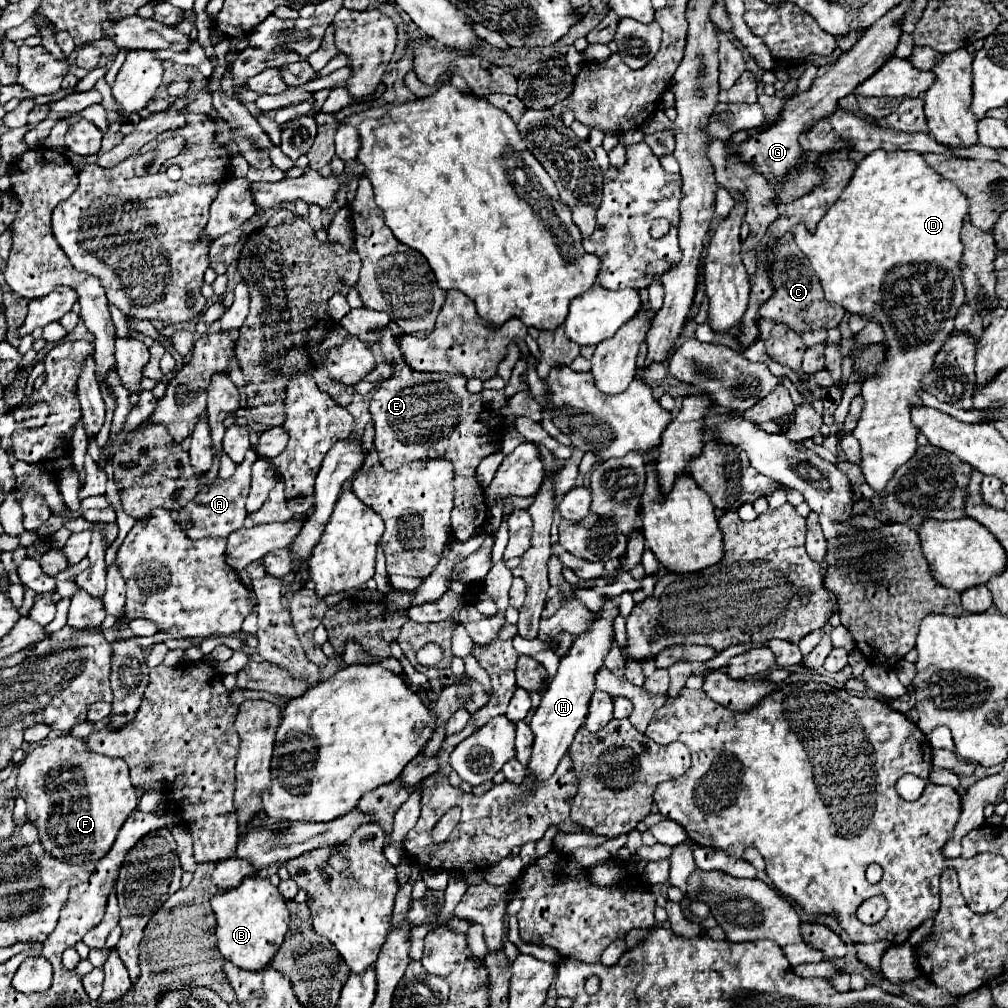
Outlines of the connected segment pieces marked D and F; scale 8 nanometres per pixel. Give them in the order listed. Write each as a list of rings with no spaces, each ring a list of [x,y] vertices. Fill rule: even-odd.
[[[877,149],[877,153],[869,153],[857,163],[841,197],[817,223],[815,231],[807,231],[805,225],[795,225],[793,229],[795,243],[809,259],[811,269],[817,273],[825,291],[825,299],[829,303],[843,305],[851,313],[873,317],[873,321],[881,323],[885,329],[885,343],[889,347],[887,361],[873,377],[863,383],[861,395],[865,405],[857,427],[851,431],[861,445],[859,467],[867,485],[875,491],[875,497],[869,499],[871,507],[867,511],[867,515],[875,519],[881,517],[877,511],[881,507],[879,493],[891,481],[893,473],[917,451],[919,431],[911,423],[909,411],[913,405],[921,405],[917,397],[917,391],[921,389],[919,381],[933,369],[935,353],[955,331],[953,317],[957,307],[965,301],[965,289],[961,285],[957,263],[961,261],[963,253],[959,231],[967,215],[969,211],[965,195],[951,181],[943,179],[929,165],[925,165],[919,153],[885,153],[883,149]]]
[[[69,733],[49,739],[43,745],[35,745],[35,749],[27,753],[27,757],[17,765],[17,791],[25,800],[27,819],[37,825],[45,851],[71,865],[97,865],[113,847],[113,841],[129,813],[137,807],[137,789],[129,779],[127,763],[117,757],[113,759],[89,751],[83,739],[71,737]]]

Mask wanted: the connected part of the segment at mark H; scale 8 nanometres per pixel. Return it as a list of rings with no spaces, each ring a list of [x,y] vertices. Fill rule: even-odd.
[[[607,601],[603,607],[603,613],[597,615],[597,623],[593,627],[589,627],[585,633],[581,633],[579,637],[575,637],[575,643],[571,645],[569,653],[559,663],[557,675],[551,679],[549,687],[543,691],[541,705],[537,707],[537,711],[533,713],[533,719],[529,723],[535,739],[533,739],[533,747],[531,747],[531,759],[527,765],[525,781],[541,783],[541,781],[549,779],[555,773],[561,757],[567,753],[567,749],[575,737],[575,731],[585,723],[587,705],[589,705],[591,693],[595,691],[593,675],[597,673],[597,669],[603,667],[603,659],[611,647],[611,639],[615,635],[613,633],[613,617],[617,613],[619,613],[617,605]]]

